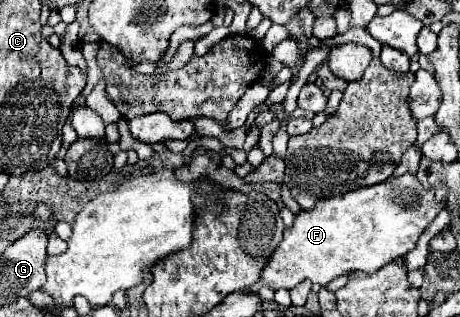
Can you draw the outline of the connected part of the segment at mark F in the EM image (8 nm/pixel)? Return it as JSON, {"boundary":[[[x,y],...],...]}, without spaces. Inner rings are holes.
{"boundary":[[[410,172],[400,178],[390,176],[378,186],[324,198],[314,210],[296,214],[294,224],[284,230],[274,256],[268,258],[260,280],[244,292],[258,294],[262,286],[272,290],[292,290],[302,280],[326,286],[330,280],[348,272],[380,270],[396,258],[406,256],[442,208],[444,202],[436,202],[434,192],[424,190],[416,174]]]}

